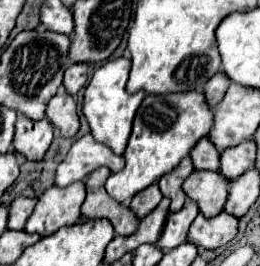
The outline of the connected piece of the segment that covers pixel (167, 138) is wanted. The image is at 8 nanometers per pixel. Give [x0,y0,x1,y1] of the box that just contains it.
[106,91,212,205]

